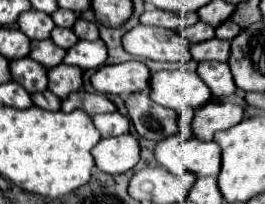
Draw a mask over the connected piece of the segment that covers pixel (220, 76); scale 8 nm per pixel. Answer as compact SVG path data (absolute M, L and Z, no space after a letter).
M215 60L199 62L197 74L209 86L209 90L211 90L211 94L215 98L229 96L229 94L233 94L237 90L237 86L233 82L233 76L231 76L231 70L229 70L229 66L225 62L215 62Z

